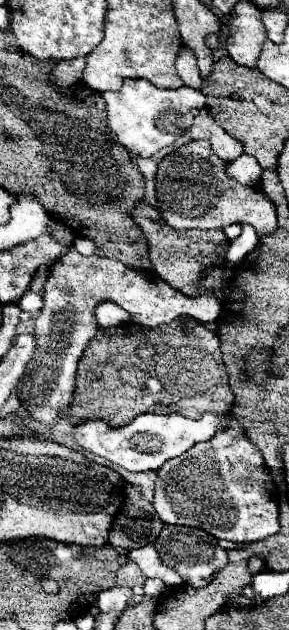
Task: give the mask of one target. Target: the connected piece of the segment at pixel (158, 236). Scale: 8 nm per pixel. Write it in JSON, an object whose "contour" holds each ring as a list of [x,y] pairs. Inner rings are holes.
{"contour":[[[136,202],[130,216],[136,222],[136,226],[142,230],[142,234],[148,242],[148,258],[154,266],[154,272],[158,272],[158,276],[164,282],[168,282],[172,288],[176,288],[188,296],[204,294],[204,290],[198,288],[198,280],[204,276],[204,270],[218,264],[218,256],[214,254],[214,250],[220,244],[228,242],[226,234],[222,230],[182,230],[182,232],[176,232],[170,226],[166,226],[164,222],[160,222],[160,212],[156,208],[152,208],[144,202]]]}

